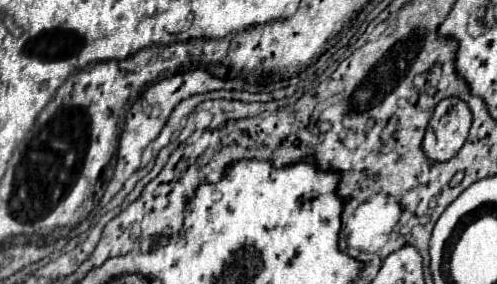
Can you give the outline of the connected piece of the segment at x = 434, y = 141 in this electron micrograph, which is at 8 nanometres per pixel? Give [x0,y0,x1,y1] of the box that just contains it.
[424,96,472,162]

